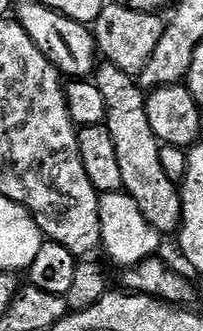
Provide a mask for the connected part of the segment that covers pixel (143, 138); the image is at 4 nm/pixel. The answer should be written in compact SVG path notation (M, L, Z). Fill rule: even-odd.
M106 60L96 65L93 81L97 88L101 88L101 96L105 99L105 125L109 136L113 136L113 148L117 148L117 165L121 168L123 190L133 196L133 200L137 200L141 216L145 216L145 220L153 224L158 234L174 235L178 231L181 218L180 187L171 182L169 176L165 176L165 168L161 168L161 143L153 128L149 128L147 94L144 87L140 86L132 75L121 72L121 68Z

